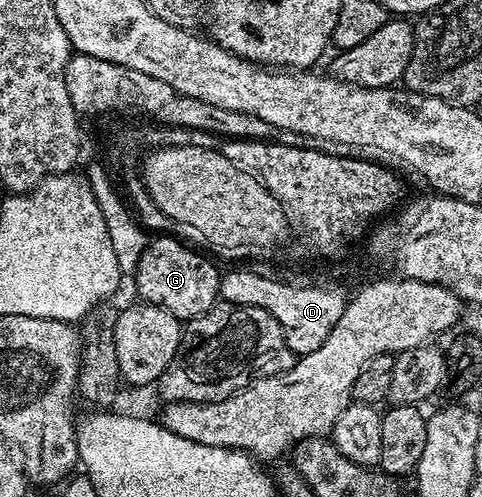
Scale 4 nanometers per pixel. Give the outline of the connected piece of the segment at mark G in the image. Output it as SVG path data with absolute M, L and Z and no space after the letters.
M165 235L162 239L150 238L143 249L143 257L139 257L139 265L135 272L137 279L137 291L142 300L153 303L156 307L167 309L170 313L182 321L198 319L203 313L212 309L214 303L218 302L221 289L222 272L209 259L204 259L197 251L184 247L177 239Z

